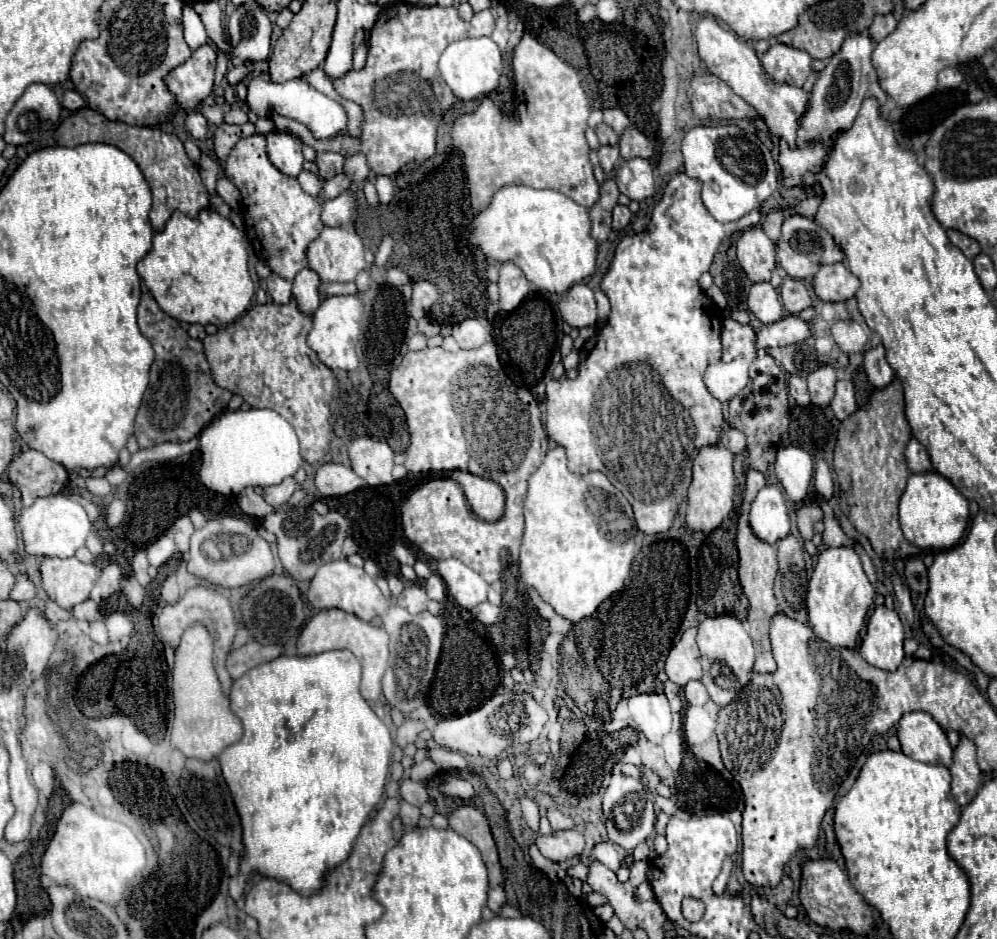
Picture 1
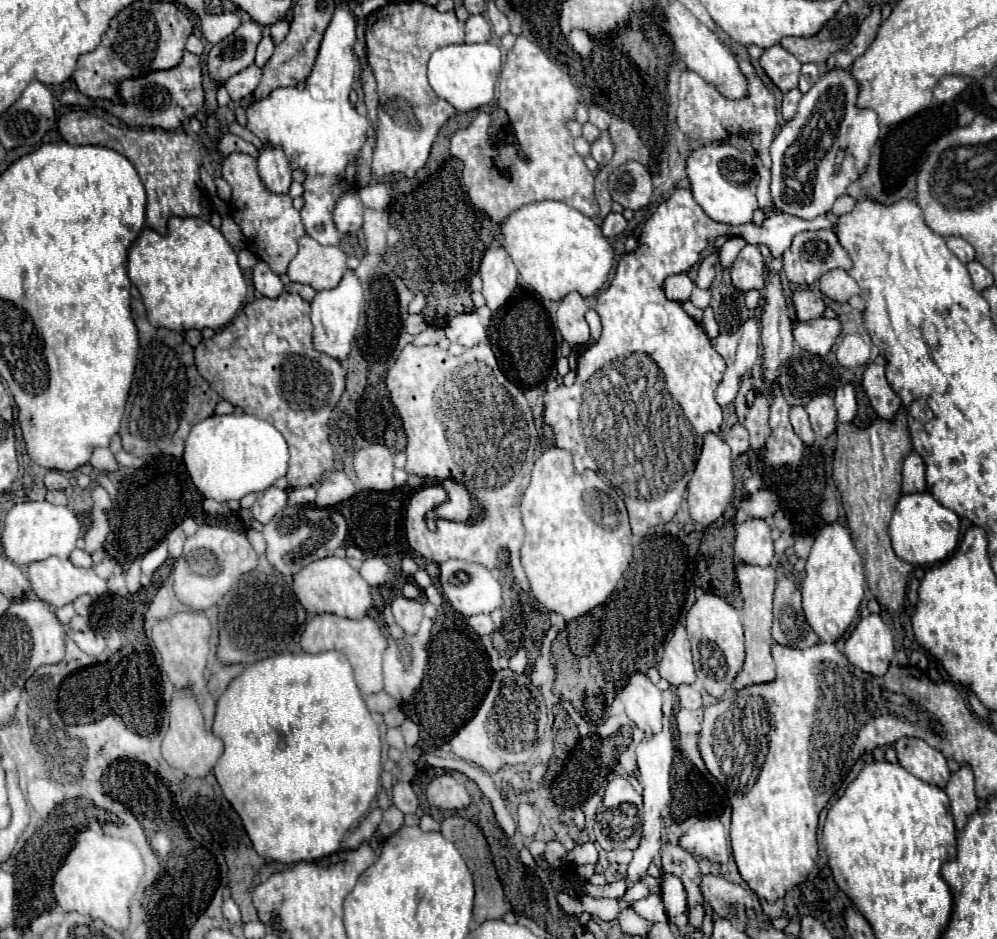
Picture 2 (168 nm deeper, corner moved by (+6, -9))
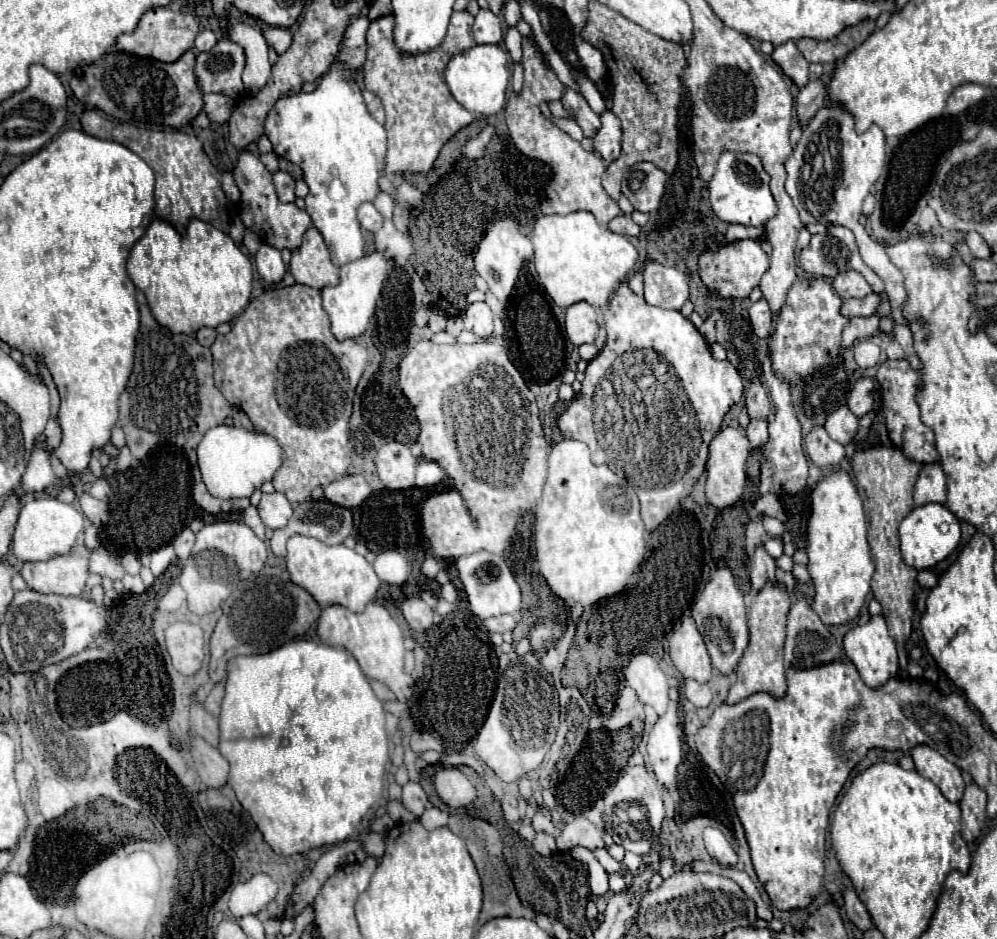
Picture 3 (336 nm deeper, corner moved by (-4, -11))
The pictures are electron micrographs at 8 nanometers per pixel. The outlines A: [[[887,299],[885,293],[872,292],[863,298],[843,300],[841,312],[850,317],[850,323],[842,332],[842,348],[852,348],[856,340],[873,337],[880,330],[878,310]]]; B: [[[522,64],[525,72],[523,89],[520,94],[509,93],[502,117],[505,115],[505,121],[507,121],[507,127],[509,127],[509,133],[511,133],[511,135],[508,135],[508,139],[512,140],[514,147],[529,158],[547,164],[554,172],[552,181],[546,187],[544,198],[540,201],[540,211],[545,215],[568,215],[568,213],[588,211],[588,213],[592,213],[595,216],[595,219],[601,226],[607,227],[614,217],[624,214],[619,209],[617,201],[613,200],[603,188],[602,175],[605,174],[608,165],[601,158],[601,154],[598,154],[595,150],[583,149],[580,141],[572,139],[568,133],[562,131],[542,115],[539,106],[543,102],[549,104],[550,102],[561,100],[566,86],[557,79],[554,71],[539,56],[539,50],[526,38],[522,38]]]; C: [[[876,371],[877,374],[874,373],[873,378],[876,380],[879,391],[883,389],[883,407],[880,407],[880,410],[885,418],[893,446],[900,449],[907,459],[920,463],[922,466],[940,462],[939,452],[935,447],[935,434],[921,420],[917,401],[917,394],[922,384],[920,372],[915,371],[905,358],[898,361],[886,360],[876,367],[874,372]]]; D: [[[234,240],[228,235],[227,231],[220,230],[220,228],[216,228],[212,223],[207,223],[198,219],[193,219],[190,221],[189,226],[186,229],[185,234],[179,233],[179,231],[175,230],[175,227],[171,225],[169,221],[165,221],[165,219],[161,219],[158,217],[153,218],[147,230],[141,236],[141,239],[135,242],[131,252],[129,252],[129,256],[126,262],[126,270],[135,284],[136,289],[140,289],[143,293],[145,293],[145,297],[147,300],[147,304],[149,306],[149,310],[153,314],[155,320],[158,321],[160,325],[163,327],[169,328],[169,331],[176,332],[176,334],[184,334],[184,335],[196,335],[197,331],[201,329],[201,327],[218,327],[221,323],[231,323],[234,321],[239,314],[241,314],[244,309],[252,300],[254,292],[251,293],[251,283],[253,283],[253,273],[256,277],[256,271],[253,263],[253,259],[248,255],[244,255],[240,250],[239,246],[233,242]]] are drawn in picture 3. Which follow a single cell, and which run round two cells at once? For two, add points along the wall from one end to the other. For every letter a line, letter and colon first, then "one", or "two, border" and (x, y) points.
A: two, border (877, 314), (863, 316), (850, 318)
B: one
C: one
D: one

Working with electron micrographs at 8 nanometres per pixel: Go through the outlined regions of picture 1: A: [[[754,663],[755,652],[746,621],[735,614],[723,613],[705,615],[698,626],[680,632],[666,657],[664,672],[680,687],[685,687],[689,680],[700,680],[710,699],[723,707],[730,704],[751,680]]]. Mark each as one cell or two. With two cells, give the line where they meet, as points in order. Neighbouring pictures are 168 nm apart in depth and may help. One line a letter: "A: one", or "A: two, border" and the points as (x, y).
A: two, border (695, 626), (695, 642), (701, 662), (700, 681)

